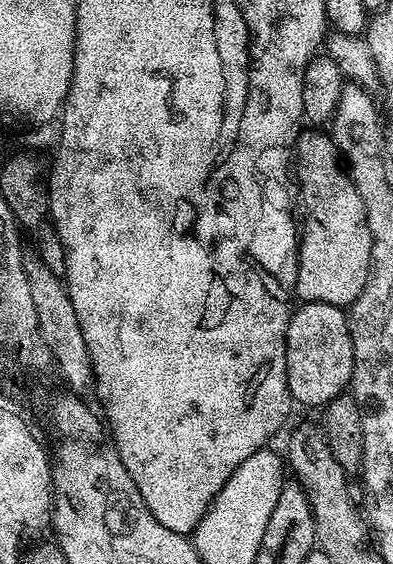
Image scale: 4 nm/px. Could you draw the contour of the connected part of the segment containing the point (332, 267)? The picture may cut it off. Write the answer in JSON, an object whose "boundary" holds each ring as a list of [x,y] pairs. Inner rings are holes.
{"boundary":[[[318,129],[303,130],[296,141],[297,169],[303,186],[306,225],[301,230],[295,296],[301,302],[348,307],[360,295],[372,264],[374,238],[360,190],[345,167],[331,136]]]}

